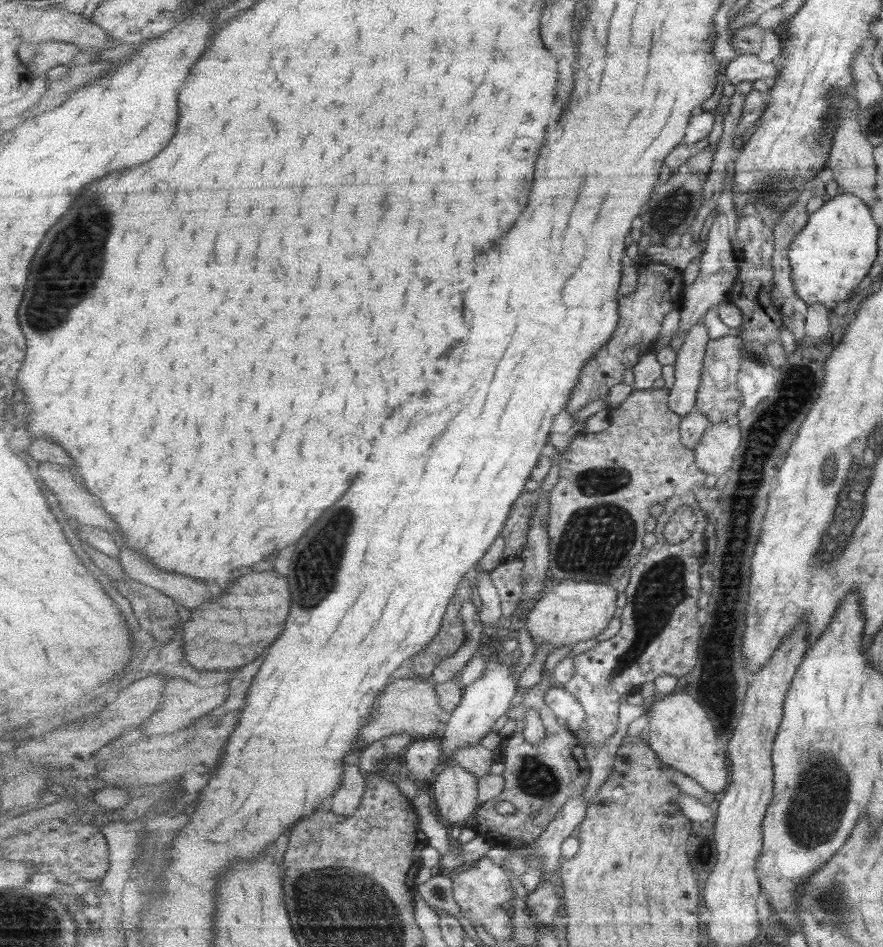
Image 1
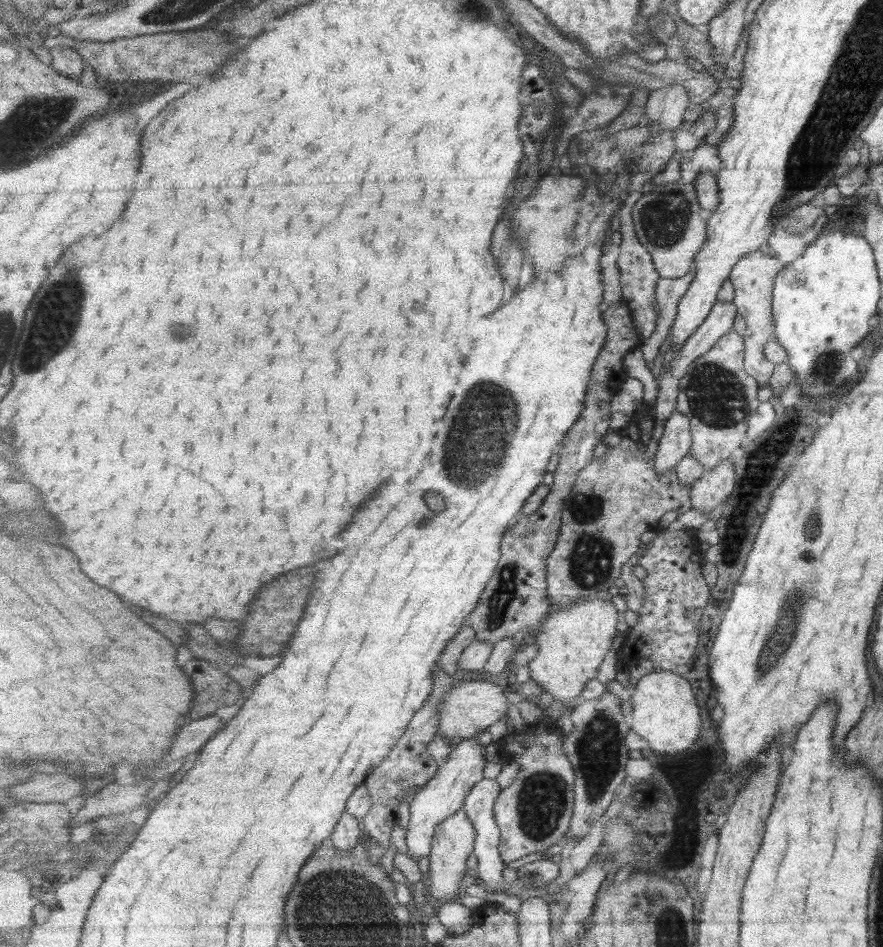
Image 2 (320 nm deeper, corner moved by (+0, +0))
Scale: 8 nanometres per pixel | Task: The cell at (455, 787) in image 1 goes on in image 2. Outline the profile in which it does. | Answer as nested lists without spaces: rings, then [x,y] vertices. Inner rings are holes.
[[[465,809],[457,810],[455,814],[442,822],[435,832],[432,851],[430,852],[430,865],[428,871],[428,888],[430,895],[440,904],[449,900],[458,900],[462,894],[459,889],[461,880],[465,878],[465,873],[470,873],[467,867],[469,856],[474,853],[474,844],[477,839],[474,822],[467,816]]]

